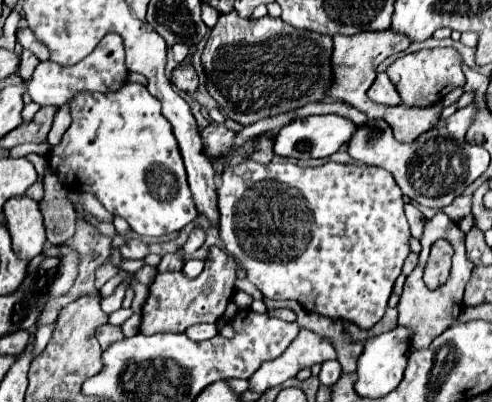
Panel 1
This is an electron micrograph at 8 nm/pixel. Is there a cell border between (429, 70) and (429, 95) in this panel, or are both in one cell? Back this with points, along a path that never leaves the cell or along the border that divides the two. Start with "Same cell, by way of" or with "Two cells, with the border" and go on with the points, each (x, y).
Same cell, by way of (430, 83)

